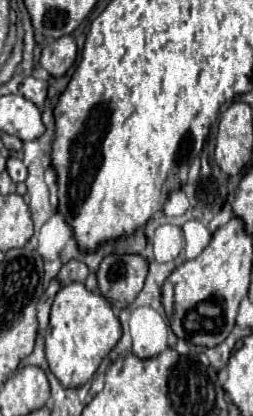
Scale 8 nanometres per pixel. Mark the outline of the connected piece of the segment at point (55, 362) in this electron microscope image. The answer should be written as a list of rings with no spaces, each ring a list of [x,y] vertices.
[[[72,282],[60,288],[52,302],[50,324],[44,336],[46,360],[50,372],[58,378],[58,382],[64,388],[78,388],[86,384],[98,370],[102,358],[116,346],[120,336],[122,336],[122,326],[106,298],[88,292],[86,286],[80,282]]]

